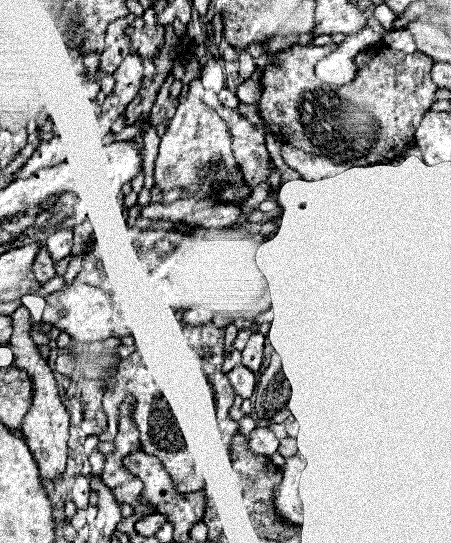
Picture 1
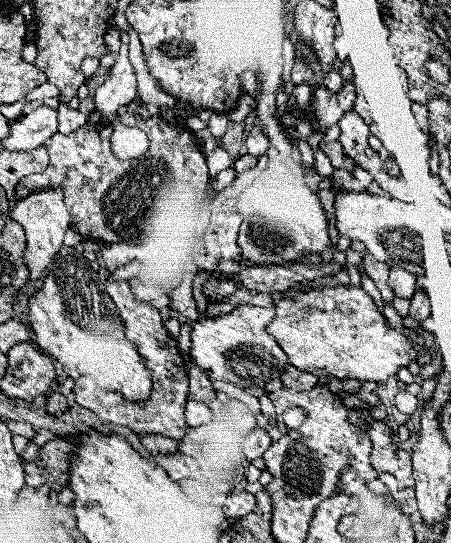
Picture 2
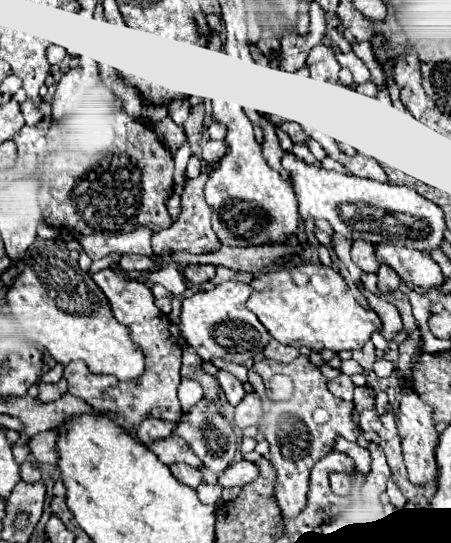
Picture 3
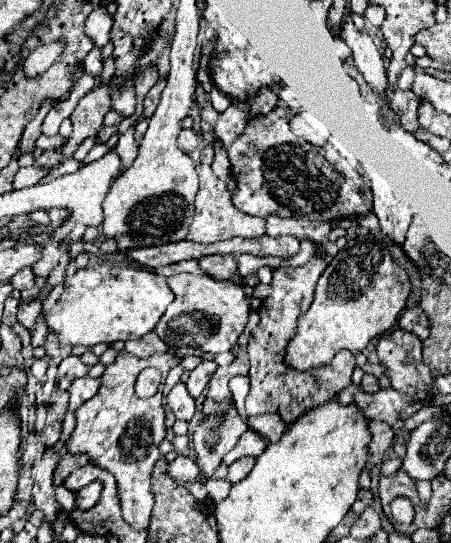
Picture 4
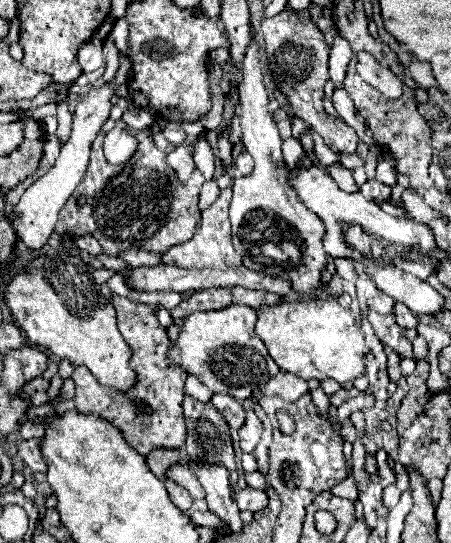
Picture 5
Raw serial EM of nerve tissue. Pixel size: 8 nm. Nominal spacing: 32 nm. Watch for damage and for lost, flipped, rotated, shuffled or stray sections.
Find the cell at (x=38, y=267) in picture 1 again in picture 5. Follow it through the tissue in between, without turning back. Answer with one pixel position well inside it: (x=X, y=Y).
(x=404, y=319)

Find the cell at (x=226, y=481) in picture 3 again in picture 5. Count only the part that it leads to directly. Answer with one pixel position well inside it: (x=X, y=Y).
(x=248, y=499)

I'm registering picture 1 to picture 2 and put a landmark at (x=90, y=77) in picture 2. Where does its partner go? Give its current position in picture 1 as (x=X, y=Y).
(x=371, y=0)

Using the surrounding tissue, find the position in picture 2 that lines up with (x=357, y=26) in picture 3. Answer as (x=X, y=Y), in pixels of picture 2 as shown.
(x=421, y=89)

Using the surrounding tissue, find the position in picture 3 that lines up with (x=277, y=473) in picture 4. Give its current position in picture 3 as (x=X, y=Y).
(x=146, y=481)

